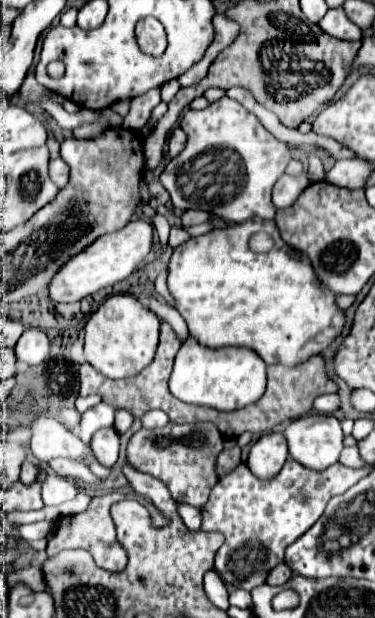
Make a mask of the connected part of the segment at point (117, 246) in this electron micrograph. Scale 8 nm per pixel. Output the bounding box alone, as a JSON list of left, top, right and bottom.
[48,219,152,303]

